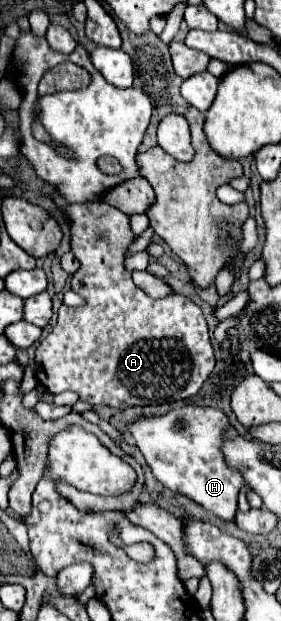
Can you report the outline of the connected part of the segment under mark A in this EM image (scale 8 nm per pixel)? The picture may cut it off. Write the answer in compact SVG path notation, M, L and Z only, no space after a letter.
M93 202L93 204L69 204L63 208L65 216L67 216L67 224L69 224L69 232L71 232L71 252L75 254L75 258L81 262L81 268L73 274L71 278L71 288L85 298L85 306L83 308L67 308L67 306L61 306L59 308L59 318L57 318L57 324L53 326L53 330L47 334L45 340L41 340L41 344L37 346L37 382L41 386L45 386L51 394L57 394L57 392L63 392L63 390L71 390L79 396L79 400L91 404L91 406L99 406L99 404L107 404L111 408L129 408L129 406L149 406L149 404L171 404L171 402L179 402L179 400L187 400L191 396L195 396L201 388L201 384L207 380L207 376L213 372L213 366L215 366L215 356L213 356L213 348L211 348L211 338L209 338L209 330L207 330L207 322L201 314L201 310L185 296L179 296L179 294L171 294L163 300L155 300L155 298L149 298L141 288L137 288L131 280L131 272L127 272L123 268L123 258L129 250L129 246L133 244L135 240L135 234L129 226L129 216L119 212L117 208L105 204L105 202Z

